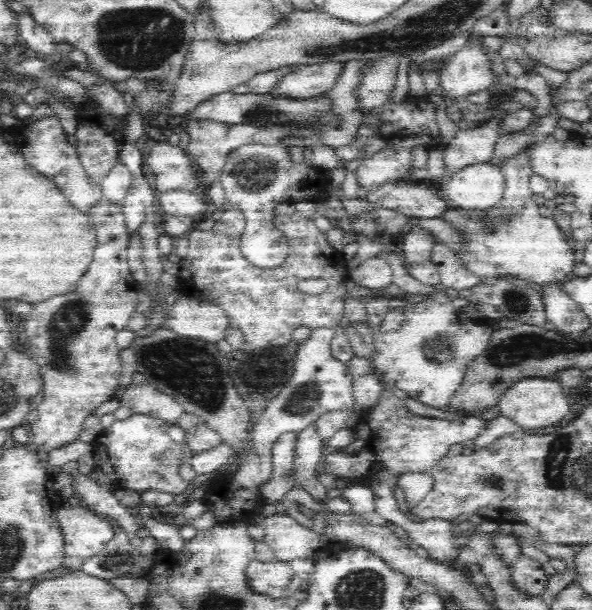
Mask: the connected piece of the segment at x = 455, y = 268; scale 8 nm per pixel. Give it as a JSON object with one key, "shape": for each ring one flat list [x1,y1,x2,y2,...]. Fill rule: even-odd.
{"shape":[[435,242,431,246,431,264,439,270,439,276,441,276,441,284,445,288,455,288,459,292,463,290,471,290,471,288,481,288,481,282,469,274,469,270,465,270,451,248,447,248,443,242]]}

